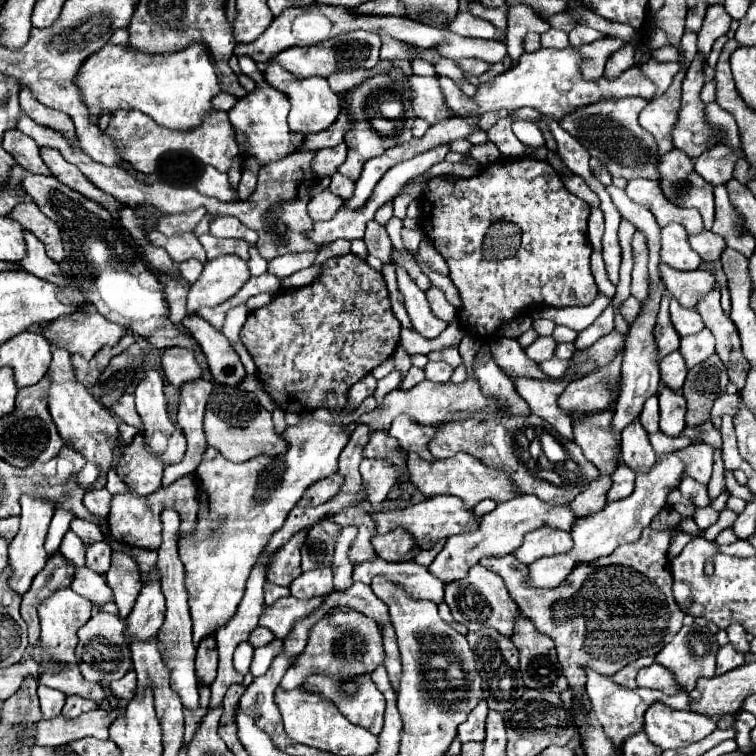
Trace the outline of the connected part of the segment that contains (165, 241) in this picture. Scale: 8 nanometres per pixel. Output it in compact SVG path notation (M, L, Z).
M150 231L148 233L150 243L164 247L168 251L168 255L176 261L176 263L184 263L186 259L198 259L198 261L206 261L206 253L202 251L202 245L198 243L194 233L186 233L186 235L162 235L160 231Z

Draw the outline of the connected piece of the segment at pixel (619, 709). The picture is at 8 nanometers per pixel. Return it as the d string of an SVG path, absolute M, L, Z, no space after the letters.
M586 667L586 695L590 699L590 705L592 705L592 711L596 713L598 723L604 727L606 735L618 747L622 745L622 741L628 735L634 735L636 731L642 731L642 723L644 723L642 717L652 703L662 701L672 709L688 709L688 703L690 703L688 693L678 693L678 695L670 697L670 695L664 695L662 691L650 691L650 689L642 689L642 687L628 689L628 687L622 687L622 685L614 683L610 675L600 675L590 667Z

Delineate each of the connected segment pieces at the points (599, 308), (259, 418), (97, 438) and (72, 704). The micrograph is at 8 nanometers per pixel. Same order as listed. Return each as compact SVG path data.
M598 293L596 299L594 299L594 303L586 305L586 307L564 307L564 309L544 309L544 311L540 309L540 311L532 311L530 315L534 319L546 317L546 319L554 321L556 325L566 325L566 327L570 327L574 331L582 331L590 323L596 321L596 317L610 305L610 301L612 301L610 297Z
M216 385L212 389L212 395L206 403L206 417L204 417L204 431L206 431L206 441L208 445L216 447L226 459L234 463L248 461L258 455L280 455L288 451L288 443L280 433L276 433L272 415L266 411L256 395L242 391L238 387L222 387Z
M52 345L52 361L48 367L48 379L50 379L50 387L46 393L48 411L58 427L58 433L66 443L72 443L72 447L80 455L84 455L88 461L94 461L102 467L102 475L98 483L94 485L96 489L102 489L106 485L106 469L112 459L112 443L114 443L114 437L118 435L118 423L114 415L108 409L104 409L100 403L96 403L94 397L86 391L86 387L76 381L70 353L58 345Z
M68 695L66 705L62 709L62 715L72 719L72 717L78 717L80 713L86 713L86 711L92 711L92 709L98 709L98 703L94 703L90 699L84 699L80 695Z

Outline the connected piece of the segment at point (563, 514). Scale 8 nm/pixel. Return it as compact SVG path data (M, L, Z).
M518 495L518 497L498 505L492 513L484 515L480 519L480 527L476 531L448 537L444 549L436 555L436 559L432 561L432 565L428 569L444 583L450 583L454 579L462 579L466 575L466 571L472 565L476 565L482 557L488 557L488 555L500 557L506 553L514 553L522 545L522 539L528 531L534 531L534 529L544 527L544 525L554 527L554 529L562 529L562 531L570 531L574 521L576 521L576 515L568 503L556 505L556 503L546 503L546 501L538 499L536 495Z

